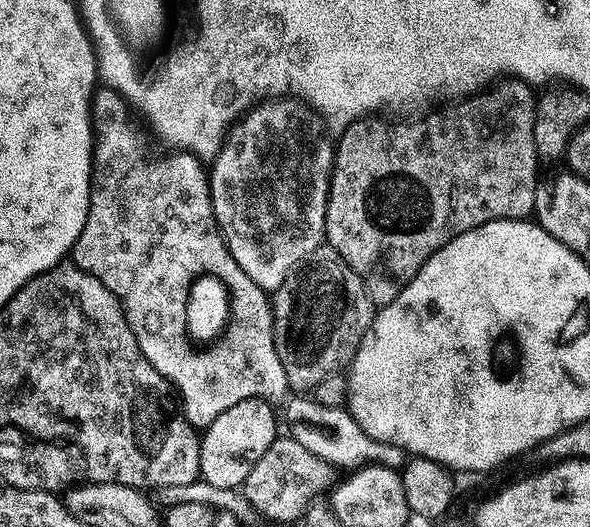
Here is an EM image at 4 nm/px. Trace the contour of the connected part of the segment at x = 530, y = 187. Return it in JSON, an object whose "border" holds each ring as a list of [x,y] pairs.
{"border":[[[503,77],[485,88],[463,97],[455,106],[447,110],[438,110],[419,122],[385,122],[382,116],[357,118],[351,126],[347,126],[336,138],[334,151],[334,169],[330,175],[330,195],[326,201],[326,236],[325,241],[343,258],[346,266],[356,272],[356,276],[364,284],[366,295],[381,308],[392,304],[396,296],[420,272],[420,268],[444,244],[448,244],[456,236],[468,232],[477,226],[489,222],[499,222],[502,218],[526,220],[534,214],[534,202],[540,193],[538,187],[538,161],[540,155],[534,143],[534,108],[536,94],[531,83],[521,78]]]}

